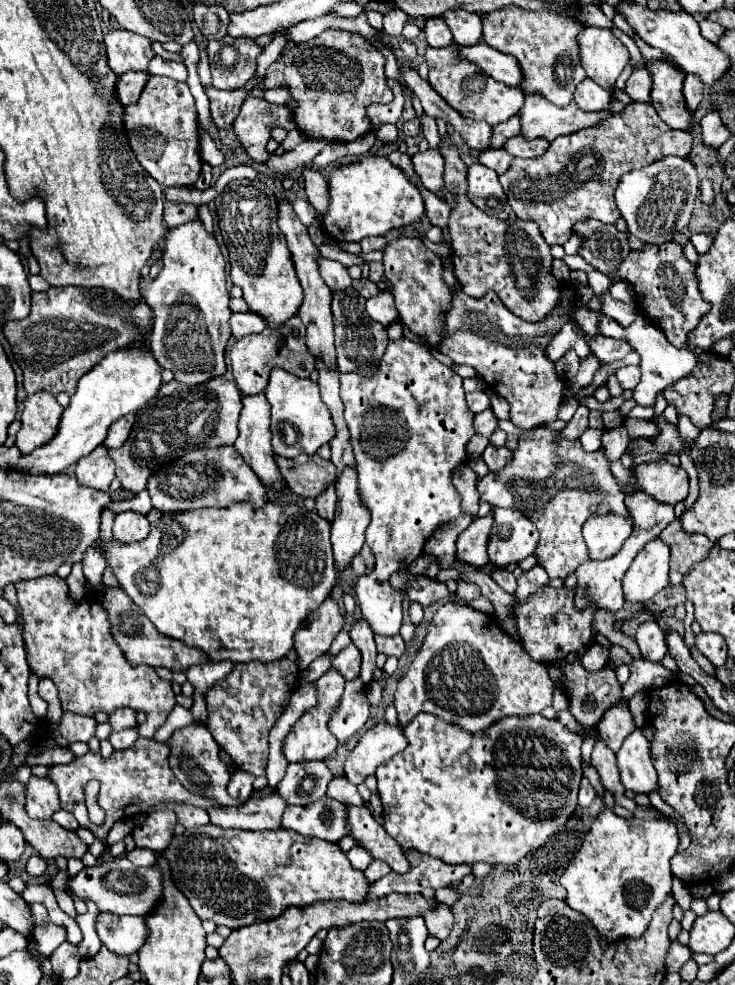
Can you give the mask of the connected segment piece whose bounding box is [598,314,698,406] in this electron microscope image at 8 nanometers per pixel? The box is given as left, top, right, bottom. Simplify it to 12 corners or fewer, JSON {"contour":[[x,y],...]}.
{"contour":[[600,316],[598,332],[628,340],[640,354],[632,398],[652,406],[668,384],[688,376],[698,358],[674,348],[646,318],[628,328]]}

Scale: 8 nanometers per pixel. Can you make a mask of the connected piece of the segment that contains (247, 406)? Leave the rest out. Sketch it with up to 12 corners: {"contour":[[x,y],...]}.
{"contour":[[242,396],[236,450],[266,490],[284,492],[270,446],[270,404]]}

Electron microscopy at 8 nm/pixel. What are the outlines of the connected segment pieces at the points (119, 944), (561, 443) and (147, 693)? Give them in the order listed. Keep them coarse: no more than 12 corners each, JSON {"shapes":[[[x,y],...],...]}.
{"shapes":[[[98,914],[102,944],[122,956],[148,938],[140,916]],[[546,426],[480,478],[536,524],[550,578],[588,560],[582,526],[630,516],[604,450]],[[62,578],[16,584],[28,666],[64,710],[128,706],[152,739],[176,706],[132,668],[96,596]]]}

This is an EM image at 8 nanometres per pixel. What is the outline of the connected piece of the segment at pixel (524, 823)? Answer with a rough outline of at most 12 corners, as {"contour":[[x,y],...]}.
{"contour":[[434,714],[376,768],[384,830],[518,864],[576,810],[582,738]]}

